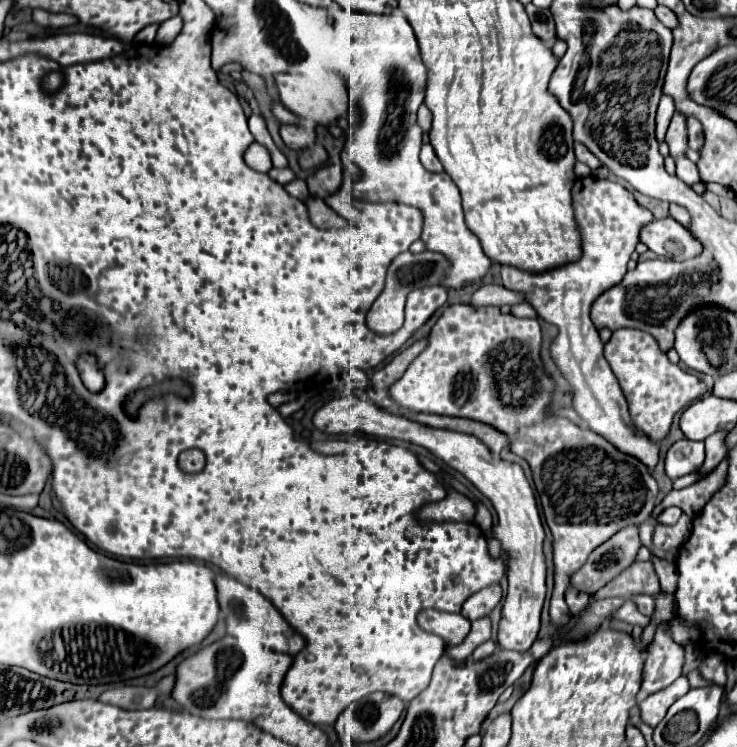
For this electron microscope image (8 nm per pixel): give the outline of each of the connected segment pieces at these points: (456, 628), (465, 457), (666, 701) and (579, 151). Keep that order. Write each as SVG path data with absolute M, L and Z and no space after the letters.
M422 610L418 614L420 628L434 632L438 636L444 636L446 648L458 646L470 632L470 620L464 618L462 614L448 614L448 612L438 612L438 610Z
M370 406L370 410L366 410L362 424L368 430L368 434L406 440L406 442L428 448L434 456L442 458L448 466L462 472L492 502L492 506L498 512L498 524L492 526L486 534L490 538L496 538L508 556L508 560L506 560L508 594L506 594L504 608L502 608L502 620L500 620L500 628L498 628L498 644L508 650L518 650L518 652L528 650L534 644L534 640L538 638L538 630L540 630L540 614L542 614L542 606L544 606L544 598L546 598L546 558L542 552L544 528L540 522L534 492L532 492L522 468L512 462L494 460L490 450L478 438L472 438L470 434L430 428L430 426L418 424L418 422L412 422L404 416L380 410L376 406L374 408Z
M680 676L676 682L672 682L668 688L662 688L654 694L650 694L644 702L640 702L640 712L642 712L642 720L646 724L650 724L652 728L658 726L658 722L666 716L668 708L682 698L686 692L690 690L690 684L686 680L686 676Z
M574 144L574 152L576 152L576 158L578 162L586 164L590 170L598 170L600 168L600 160L590 152L590 150L584 150L584 146L580 144Z

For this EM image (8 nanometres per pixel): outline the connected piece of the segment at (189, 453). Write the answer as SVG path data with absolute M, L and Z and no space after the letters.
M184 450L178 458L178 466L186 472L200 472L204 468L204 454L200 450Z

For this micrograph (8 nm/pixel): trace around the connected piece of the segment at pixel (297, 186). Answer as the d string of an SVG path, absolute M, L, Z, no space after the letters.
M292 180L292 182L290 182L290 184L286 184L284 188L288 190L288 194L292 194L294 198L298 198L298 200L302 200L302 202L304 202L304 200L310 196L304 180Z

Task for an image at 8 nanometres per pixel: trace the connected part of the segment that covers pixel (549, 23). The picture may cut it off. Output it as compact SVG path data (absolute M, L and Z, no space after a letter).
M528 4L528 6L526 6L526 12L528 12L530 22L532 22L532 32L534 32L546 46L550 46L550 44L556 40L554 18L552 18L550 10L536 8L534 4Z

